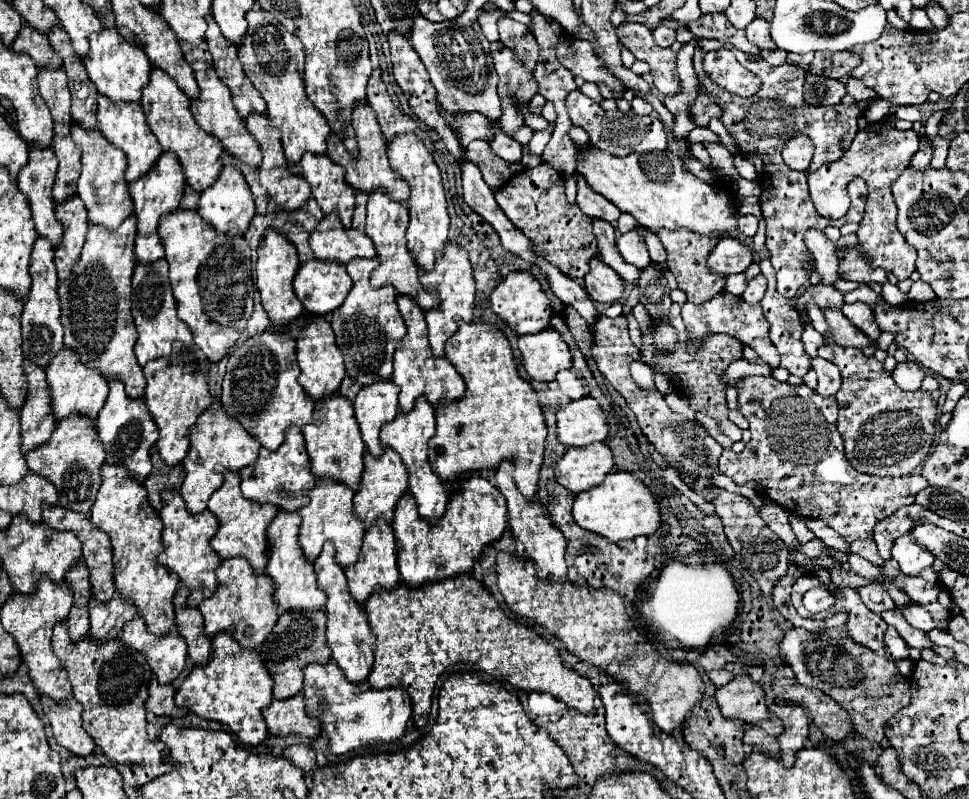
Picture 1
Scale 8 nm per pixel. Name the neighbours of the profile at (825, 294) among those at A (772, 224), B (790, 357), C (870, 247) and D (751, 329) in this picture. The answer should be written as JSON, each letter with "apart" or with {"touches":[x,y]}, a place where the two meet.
{"A":{"touches":[801,291]},"B":{"touches":[795,308]},"C":"apart","D":"apart"}

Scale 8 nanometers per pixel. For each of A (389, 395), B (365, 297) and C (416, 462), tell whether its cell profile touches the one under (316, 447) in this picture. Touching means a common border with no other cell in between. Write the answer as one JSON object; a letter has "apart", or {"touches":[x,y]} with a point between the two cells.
{"A":{"touches":[359,426]},"B":"apart","C":"apart"}

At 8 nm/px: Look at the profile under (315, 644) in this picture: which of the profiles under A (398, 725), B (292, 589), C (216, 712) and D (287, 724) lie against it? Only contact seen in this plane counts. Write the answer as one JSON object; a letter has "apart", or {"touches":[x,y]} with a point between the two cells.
{"A":{"touches":[307,665]},"B":{"touches":[301,611]},"C":{"touches":[267,672]},"D":{"touches":[287,697]}}

